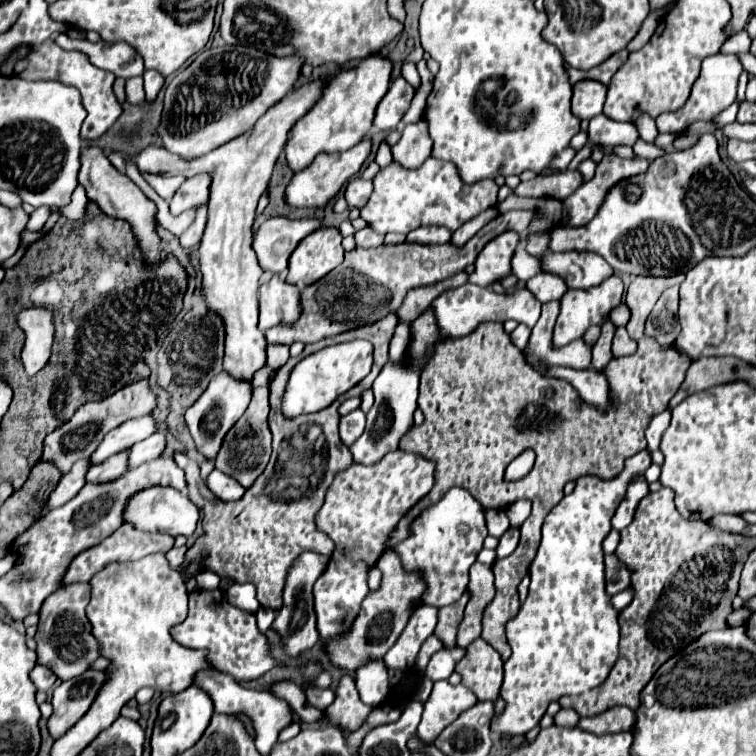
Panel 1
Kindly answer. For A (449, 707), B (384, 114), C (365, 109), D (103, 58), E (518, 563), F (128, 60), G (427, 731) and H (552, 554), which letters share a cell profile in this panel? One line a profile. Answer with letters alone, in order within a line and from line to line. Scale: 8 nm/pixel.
A G
B
C
D F
E
H

